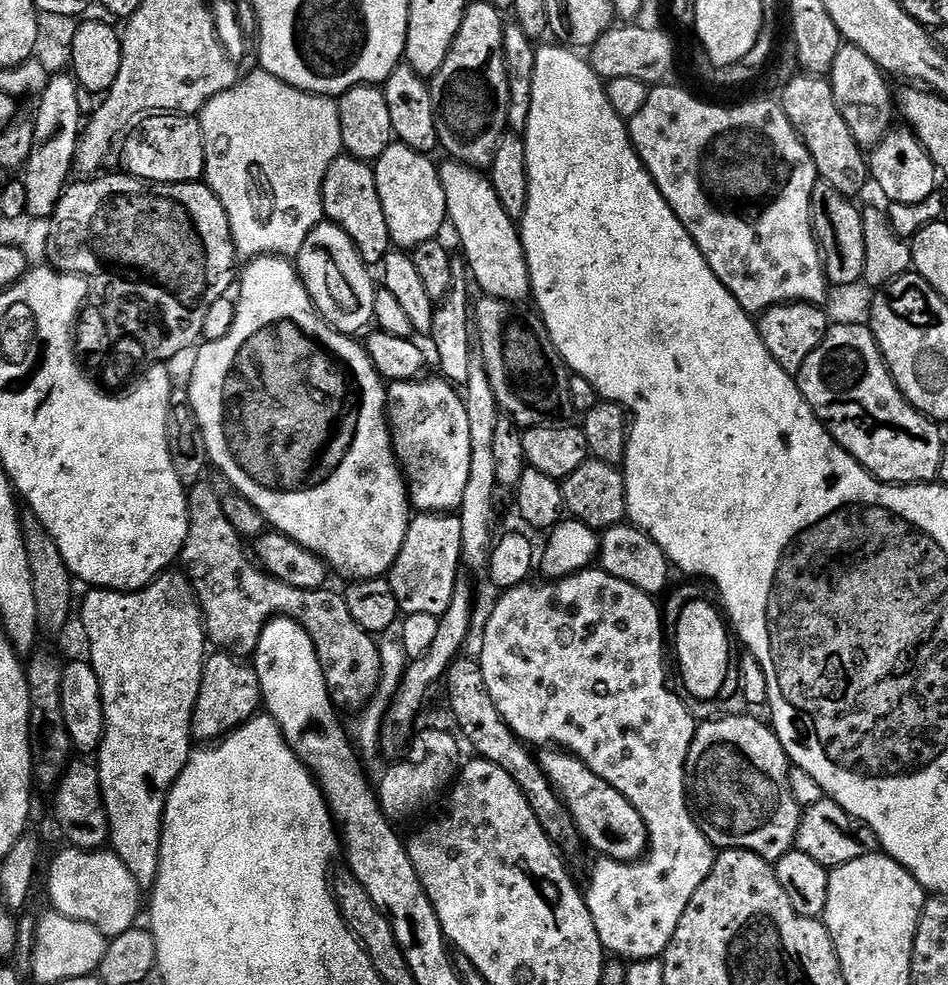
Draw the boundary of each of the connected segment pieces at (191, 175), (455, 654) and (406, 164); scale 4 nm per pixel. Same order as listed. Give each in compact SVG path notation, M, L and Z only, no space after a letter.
M152 114L143 124L144 129L137 136L129 135L123 141L123 171L127 175L141 176L143 180L159 184L191 184L204 176L208 150L204 143L204 128L195 115Z
M467 578L456 581L454 586L454 598L450 598L450 606L439 617L440 625L434 642L421 657L413 659L404 669L404 676L396 688L396 695L392 697L387 712L384 713L384 725L380 728L380 748L389 757L389 761L395 762L406 752L409 744L414 739L417 731L416 719L424 708L424 699L428 691L436 683L445 679L448 668L461 655L464 643L472 632L472 584Z
M394 142L375 161L376 185L384 206L392 244L400 250L413 250L428 239L441 235L448 220L448 199L438 164L431 155L407 142Z

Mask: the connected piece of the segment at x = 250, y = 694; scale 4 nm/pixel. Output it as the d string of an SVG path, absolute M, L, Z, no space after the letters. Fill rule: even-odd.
M214 652L205 659L192 715L192 737L199 743L214 742L252 719L261 707L263 696L255 667L245 657L230 652Z

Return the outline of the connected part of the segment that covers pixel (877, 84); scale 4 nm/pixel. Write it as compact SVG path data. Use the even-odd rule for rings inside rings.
M845 43L838 50L838 58L834 58L834 62L830 69L830 79L832 81L832 89L836 95L836 100L841 106L846 122L854 134L854 138L859 142L861 148L865 150L874 150L894 128L894 123L892 124L894 92L892 96L892 88L888 85L889 77L858 45Z

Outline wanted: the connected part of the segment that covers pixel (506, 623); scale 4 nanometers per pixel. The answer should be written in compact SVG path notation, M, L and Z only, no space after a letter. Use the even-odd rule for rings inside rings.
M589 566L575 572L573 576L544 583L548 584L542 585L541 588L531 588L531 583L525 582L516 588L507 589L501 595L504 597L493 606L492 613L484 624L484 641L480 644L478 663L490 698L494 698L494 704L498 706L502 718L517 736L532 746L535 744L561 746L573 755L579 756L590 770L594 770L594 774L598 774L606 783L617 788L640 811L642 818L648 823L648 851L644 858L644 868L652 868L652 864L656 864L656 872L660 872L660 880L664 880L664 872L668 872L668 880L672 880L672 884L702 886L702 882L706 882L714 866L718 852L712 841L708 839L708 833L702 827L690 803L688 755L692 749L698 720L692 717L691 710L668 689L668 676L664 673L664 624L660 621L660 608L656 605L657 601L641 588L636 588L622 578L614 578L599 566ZM692 868L696 868L696 872L704 868L707 876L696 876Z

